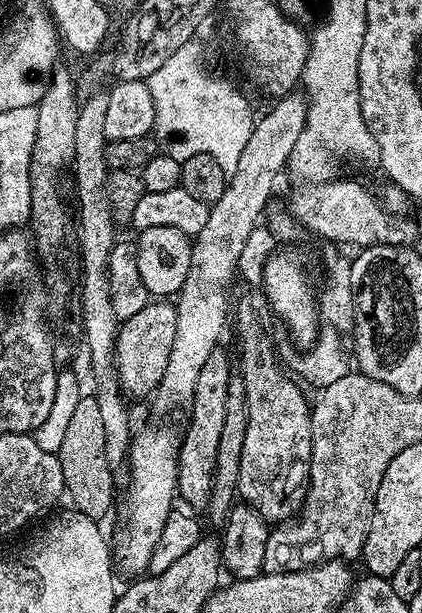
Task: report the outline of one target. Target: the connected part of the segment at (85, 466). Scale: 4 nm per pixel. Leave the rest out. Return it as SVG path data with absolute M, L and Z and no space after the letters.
M80 397L68 427L65 429L65 441L61 441L61 449L57 452L61 461L61 473L66 498L71 498L70 506L74 510L85 513L85 517L96 521L111 511L111 502L116 502L116 472L109 469L109 461L105 457L105 428L101 417L101 405L93 397Z

